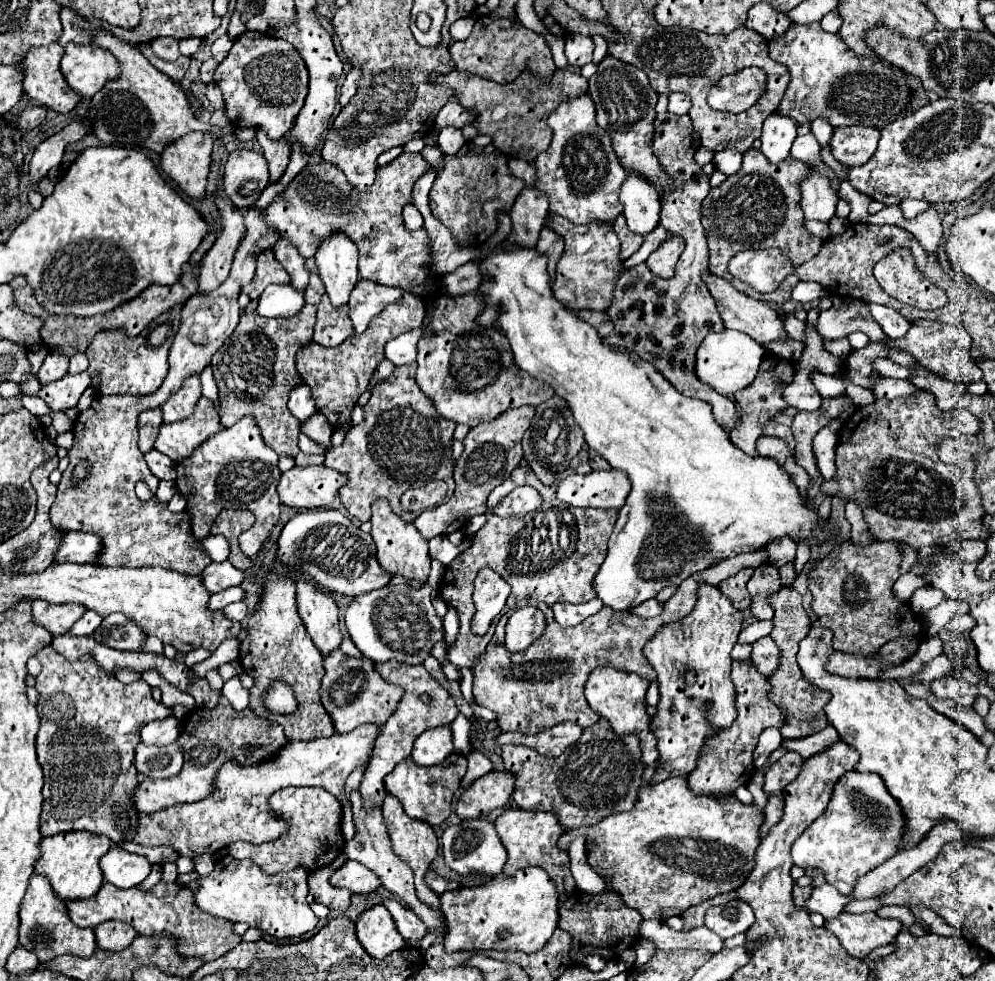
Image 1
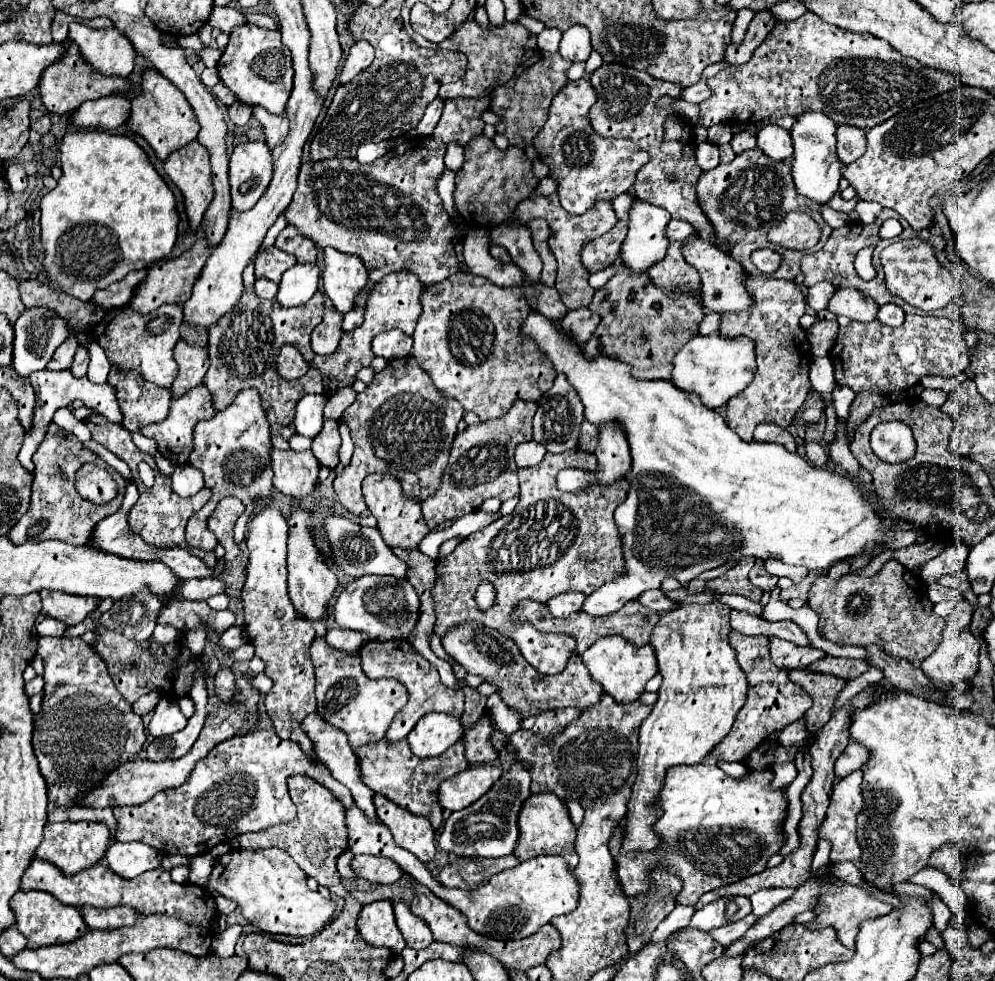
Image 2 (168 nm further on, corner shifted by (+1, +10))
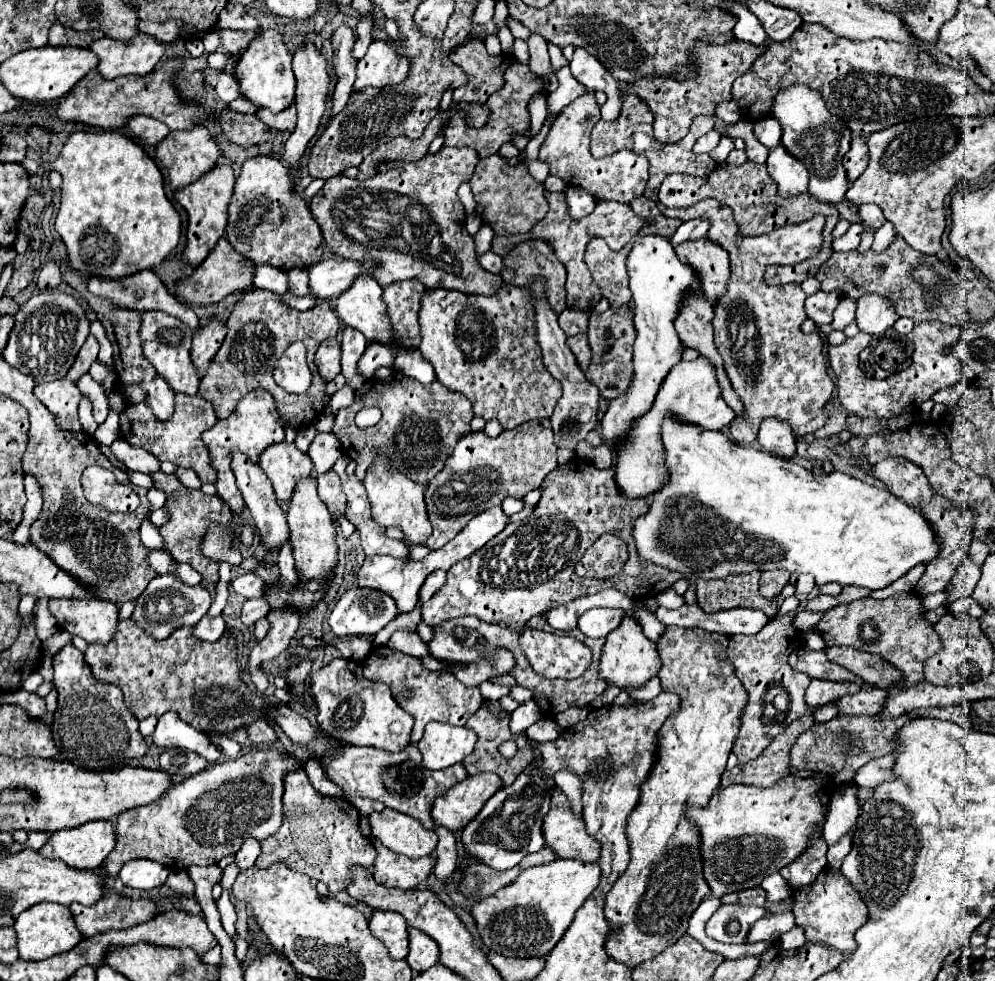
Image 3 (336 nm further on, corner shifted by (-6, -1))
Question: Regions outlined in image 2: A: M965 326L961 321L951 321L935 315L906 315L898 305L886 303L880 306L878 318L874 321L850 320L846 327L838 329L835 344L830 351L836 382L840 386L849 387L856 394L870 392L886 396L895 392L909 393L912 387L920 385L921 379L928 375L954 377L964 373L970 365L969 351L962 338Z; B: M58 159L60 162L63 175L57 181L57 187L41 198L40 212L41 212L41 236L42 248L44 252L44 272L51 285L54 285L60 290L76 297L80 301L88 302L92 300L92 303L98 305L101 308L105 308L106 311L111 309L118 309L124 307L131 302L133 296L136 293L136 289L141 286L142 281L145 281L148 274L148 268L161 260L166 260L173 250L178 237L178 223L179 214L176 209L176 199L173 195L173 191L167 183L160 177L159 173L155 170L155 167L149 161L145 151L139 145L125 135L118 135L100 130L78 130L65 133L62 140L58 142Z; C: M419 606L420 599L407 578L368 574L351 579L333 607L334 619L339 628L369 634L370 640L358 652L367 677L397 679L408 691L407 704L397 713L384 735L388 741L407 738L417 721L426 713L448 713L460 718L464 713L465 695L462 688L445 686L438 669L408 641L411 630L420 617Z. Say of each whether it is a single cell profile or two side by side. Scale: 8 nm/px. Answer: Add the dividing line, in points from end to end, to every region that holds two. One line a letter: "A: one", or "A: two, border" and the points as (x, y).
A: two, border (906, 315), (903, 322), (895, 327), (877, 320)
B: two, border (147, 268), (138, 268), (127, 272), (119, 280), (97, 290), (90, 297), (91, 299)
C: two, border (370, 640), (389, 640), (395, 638), (405, 638), (407, 640)

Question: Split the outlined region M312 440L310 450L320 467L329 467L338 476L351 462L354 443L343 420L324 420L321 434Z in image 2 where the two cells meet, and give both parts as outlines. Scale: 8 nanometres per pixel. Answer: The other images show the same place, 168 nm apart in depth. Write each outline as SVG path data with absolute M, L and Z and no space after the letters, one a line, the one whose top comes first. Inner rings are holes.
M324 420L321 434L312 440L310 450L319 462L319 466L335 470L336 465L339 464L339 450L342 442L338 421Z
M338 420L338 428L342 442L339 450L339 464L333 470L336 476L343 472L347 464L351 462L351 456L354 451L354 443L351 440L349 429L343 420Z

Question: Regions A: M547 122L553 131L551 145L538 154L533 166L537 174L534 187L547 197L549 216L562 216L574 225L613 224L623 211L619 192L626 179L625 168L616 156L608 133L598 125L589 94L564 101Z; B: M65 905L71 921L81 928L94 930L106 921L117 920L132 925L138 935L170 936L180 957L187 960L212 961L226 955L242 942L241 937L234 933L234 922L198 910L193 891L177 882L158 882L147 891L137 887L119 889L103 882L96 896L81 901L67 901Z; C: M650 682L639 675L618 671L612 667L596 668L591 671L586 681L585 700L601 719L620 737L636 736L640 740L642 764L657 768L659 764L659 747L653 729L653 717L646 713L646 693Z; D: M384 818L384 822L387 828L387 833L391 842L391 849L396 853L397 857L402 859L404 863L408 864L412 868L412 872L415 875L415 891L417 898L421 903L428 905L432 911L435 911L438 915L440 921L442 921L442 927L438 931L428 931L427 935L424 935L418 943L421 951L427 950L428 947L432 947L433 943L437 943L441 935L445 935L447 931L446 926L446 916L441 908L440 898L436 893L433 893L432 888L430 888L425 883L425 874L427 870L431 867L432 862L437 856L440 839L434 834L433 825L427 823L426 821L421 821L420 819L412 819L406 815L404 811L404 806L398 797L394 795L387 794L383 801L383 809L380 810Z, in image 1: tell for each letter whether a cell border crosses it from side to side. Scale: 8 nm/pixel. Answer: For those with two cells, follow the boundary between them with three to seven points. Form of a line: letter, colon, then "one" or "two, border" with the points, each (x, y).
A: one
B: one
C: one
D: one

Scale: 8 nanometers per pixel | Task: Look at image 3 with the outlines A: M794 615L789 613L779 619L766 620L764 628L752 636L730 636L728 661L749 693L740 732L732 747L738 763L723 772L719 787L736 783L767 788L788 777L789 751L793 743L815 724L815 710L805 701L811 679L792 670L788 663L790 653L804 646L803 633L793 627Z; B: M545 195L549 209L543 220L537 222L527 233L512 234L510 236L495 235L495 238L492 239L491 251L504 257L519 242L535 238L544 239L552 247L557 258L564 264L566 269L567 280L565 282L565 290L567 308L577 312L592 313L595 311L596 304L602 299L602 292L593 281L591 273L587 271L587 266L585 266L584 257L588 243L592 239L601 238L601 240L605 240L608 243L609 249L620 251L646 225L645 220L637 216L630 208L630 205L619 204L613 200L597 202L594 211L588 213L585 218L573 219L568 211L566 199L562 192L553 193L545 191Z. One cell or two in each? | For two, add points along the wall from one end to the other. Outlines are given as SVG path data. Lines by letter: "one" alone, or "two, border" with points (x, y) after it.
A: two, border (812, 715), (804, 715), (792, 721), (757, 757), (747, 762), (738, 763)
B: one

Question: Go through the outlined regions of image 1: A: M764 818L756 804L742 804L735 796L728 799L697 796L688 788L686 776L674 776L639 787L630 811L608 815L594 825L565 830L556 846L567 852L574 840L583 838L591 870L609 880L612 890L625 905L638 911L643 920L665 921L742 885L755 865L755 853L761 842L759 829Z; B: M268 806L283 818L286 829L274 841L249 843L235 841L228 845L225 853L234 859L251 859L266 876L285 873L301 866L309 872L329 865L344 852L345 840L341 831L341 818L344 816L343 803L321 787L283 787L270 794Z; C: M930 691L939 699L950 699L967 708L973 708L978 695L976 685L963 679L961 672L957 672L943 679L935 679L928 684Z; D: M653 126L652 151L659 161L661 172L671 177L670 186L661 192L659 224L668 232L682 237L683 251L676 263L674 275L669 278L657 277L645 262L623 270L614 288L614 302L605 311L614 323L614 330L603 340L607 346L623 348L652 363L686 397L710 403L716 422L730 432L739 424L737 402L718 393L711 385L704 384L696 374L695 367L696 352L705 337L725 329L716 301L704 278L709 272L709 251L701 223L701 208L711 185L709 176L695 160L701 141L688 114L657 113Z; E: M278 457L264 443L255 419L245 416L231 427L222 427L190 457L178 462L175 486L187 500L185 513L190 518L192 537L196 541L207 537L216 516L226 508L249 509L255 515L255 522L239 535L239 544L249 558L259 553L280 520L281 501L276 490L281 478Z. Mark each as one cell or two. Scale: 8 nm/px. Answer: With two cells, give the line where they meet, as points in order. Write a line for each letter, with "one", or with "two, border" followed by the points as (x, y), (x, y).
A: one
B: one
C: one
D: one
E: one

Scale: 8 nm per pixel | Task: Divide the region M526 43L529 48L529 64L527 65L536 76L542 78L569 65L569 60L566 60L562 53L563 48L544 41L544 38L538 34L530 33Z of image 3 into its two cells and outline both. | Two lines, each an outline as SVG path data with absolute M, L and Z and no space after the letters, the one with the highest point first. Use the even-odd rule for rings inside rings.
M530 33L526 43L529 48L529 64L527 65L530 67L530 71L540 78L555 73L551 66L549 42L544 41L544 38L536 33Z
M549 43L549 55L551 66L553 66L554 71L558 71L560 68L569 65L569 60L566 60L565 56L562 53L562 49L563 48L559 48L559 46L555 46Z

